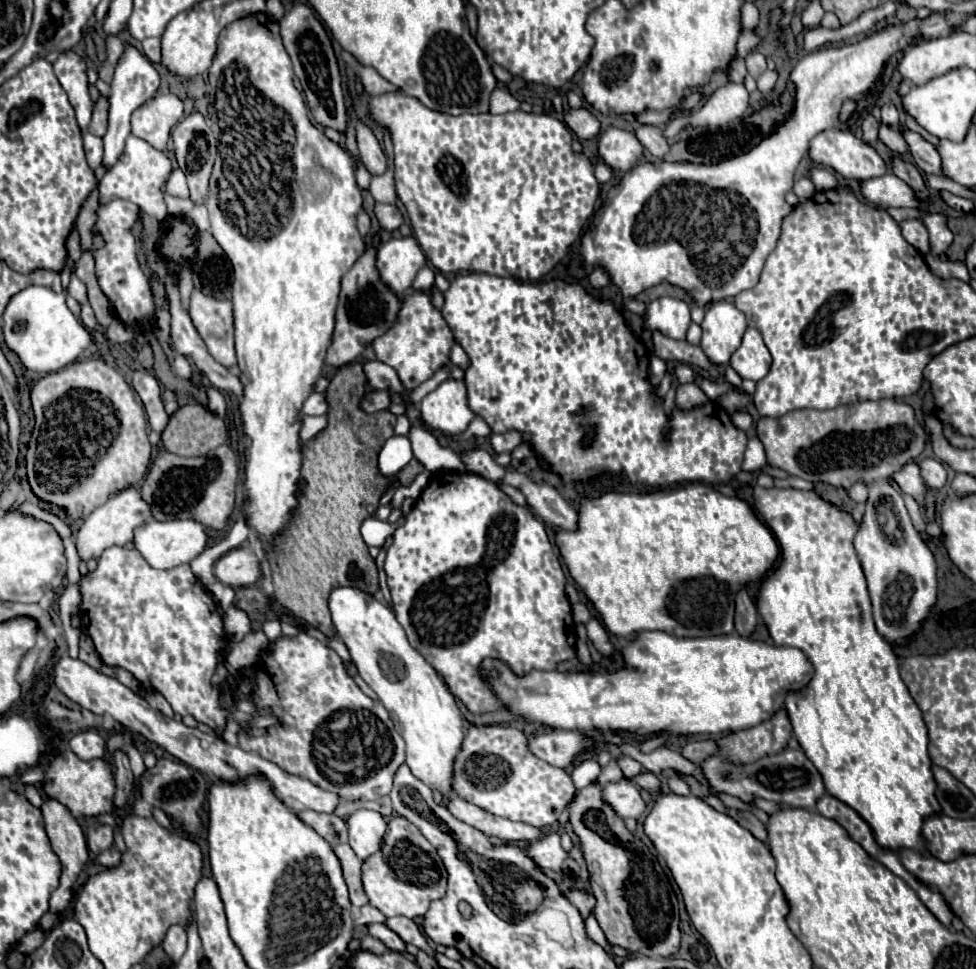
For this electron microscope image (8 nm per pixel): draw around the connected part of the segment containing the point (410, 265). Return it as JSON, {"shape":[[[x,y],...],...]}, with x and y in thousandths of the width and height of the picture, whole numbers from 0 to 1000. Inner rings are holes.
{"shape":[[[423,244],[401,246],[386,258],[386,268],[384,268],[388,287],[405,303],[413,303],[415,299],[419,299],[425,283],[435,272],[438,268]]]}

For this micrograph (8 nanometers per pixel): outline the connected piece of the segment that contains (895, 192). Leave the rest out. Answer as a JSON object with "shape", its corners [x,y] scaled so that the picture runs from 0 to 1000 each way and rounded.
{"shape":[[[905,180],[899,184],[882,186],[880,198],[890,211],[897,211],[901,215],[911,215],[911,213],[938,215],[940,211],[944,211],[938,198],[931,196],[931,192],[923,188],[923,184],[919,184],[917,180]]]}

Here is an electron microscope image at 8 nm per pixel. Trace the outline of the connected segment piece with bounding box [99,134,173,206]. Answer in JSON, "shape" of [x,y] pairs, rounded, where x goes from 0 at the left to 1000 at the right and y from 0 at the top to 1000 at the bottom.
{"shape":[[[132,138],[128,144],[128,155],[120,169],[110,175],[110,180],[101,188],[101,211],[112,211],[116,204],[132,206],[136,211],[144,211],[144,206],[153,206],[153,192],[167,192],[175,180],[175,165],[169,157],[159,155],[149,144]]]}

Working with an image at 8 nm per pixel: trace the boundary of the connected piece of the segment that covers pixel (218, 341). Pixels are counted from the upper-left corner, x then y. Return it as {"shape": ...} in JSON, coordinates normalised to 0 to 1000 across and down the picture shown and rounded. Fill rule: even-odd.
{"shape":[[[204,299],[196,303],[196,320],[194,326],[206,345],[214,365],[237,380],[243,376],[239,361],[239,316],[235,310],[222,310],[218,305],[210,305]]]}

